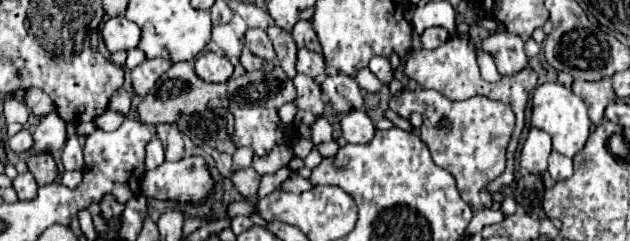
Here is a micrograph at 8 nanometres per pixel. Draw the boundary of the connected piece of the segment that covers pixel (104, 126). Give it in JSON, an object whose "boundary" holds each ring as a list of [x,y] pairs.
{"boundary":[[[107,110],[103,112],[101,116],[95,118],[95,124],[101,128],[101,130],[115,130],[121,126],[121,122],[125,120],[125,114],[121,112],[113,112],[113,110]]]}

